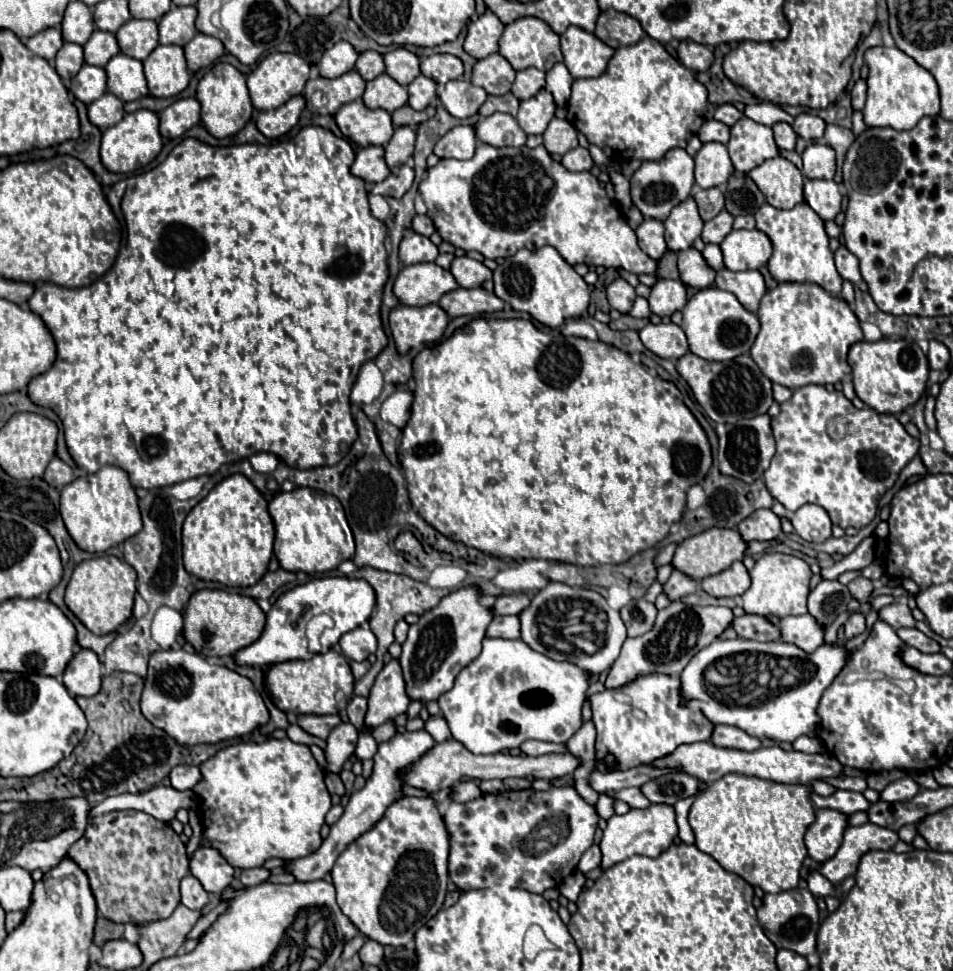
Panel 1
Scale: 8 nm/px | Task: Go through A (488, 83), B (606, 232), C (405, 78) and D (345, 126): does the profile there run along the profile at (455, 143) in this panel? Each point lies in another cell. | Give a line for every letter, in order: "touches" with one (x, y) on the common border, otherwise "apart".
A: apart
B: touches (462, 159)
C: apart
D: apart

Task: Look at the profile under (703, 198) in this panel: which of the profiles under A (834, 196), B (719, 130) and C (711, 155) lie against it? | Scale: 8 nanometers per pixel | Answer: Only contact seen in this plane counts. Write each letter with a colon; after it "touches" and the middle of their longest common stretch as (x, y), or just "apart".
A: apart
B: apart
C: touches (709, 187)

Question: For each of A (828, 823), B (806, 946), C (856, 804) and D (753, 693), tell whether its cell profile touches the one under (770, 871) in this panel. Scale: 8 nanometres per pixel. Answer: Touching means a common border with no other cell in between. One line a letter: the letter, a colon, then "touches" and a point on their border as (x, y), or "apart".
A: touches (805, 832)
B: touches (780, 891)
C: touches (811, 801)
D: apart

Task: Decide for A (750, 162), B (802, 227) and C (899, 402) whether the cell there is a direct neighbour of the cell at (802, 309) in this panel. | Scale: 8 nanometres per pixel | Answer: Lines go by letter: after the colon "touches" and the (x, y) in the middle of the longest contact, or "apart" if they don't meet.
A: apart
B: touches (811, 283)
C: touches (847, 354)

